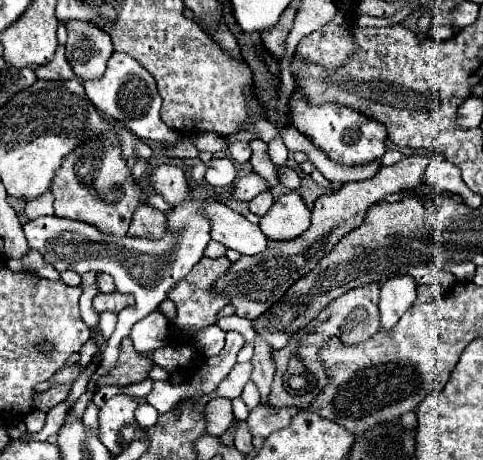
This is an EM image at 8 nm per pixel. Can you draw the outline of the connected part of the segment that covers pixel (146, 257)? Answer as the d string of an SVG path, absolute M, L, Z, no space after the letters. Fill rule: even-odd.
M194 187L190 199L174 207L166 217L166 235L162 239L134 239L134 237L114 237L100 233L94 225L82 223L82 221L70 221L60 219L56 215L52 217L40 217L34 221L28 221L28 245L30 249L36 249L48 265L52 265L56 271L76 271L78 275L84 275L88 271L104 271L114 277L116 289L120 293L130 293L136 297L134 307L128 307L118 313L118 325L114 333L108 339L106 351L104 351L104 363L102 367L92 375L88 387L96 391L96 381L106 375L118 359L118 345L122 337L128 337L132 331L132 325L140 321L142 317L150 315L158 309L158 305L166 299L168 291L188 275L188 271L202 259L204 249L210 241L210 219L204 215L204 207L210 201L220 201L220 195L206 187Z

